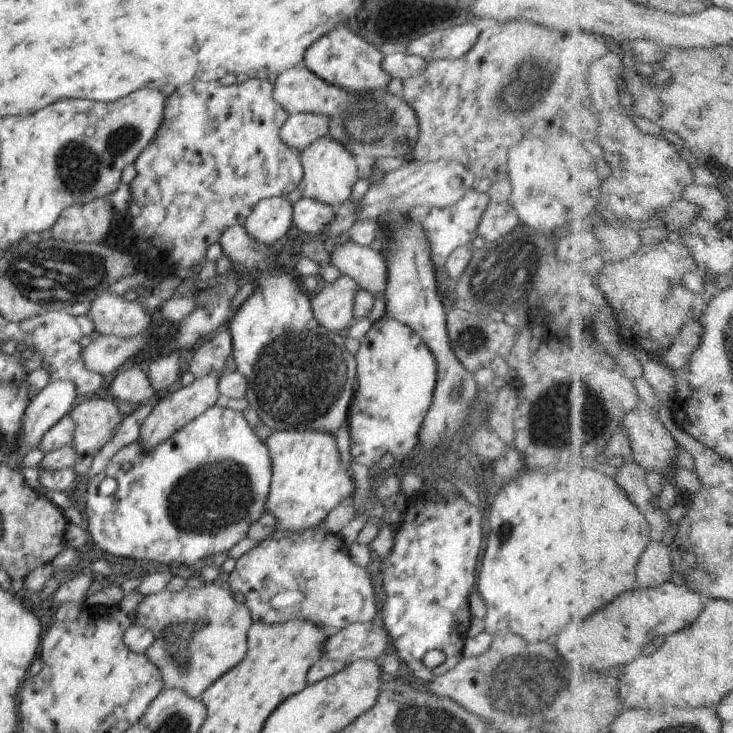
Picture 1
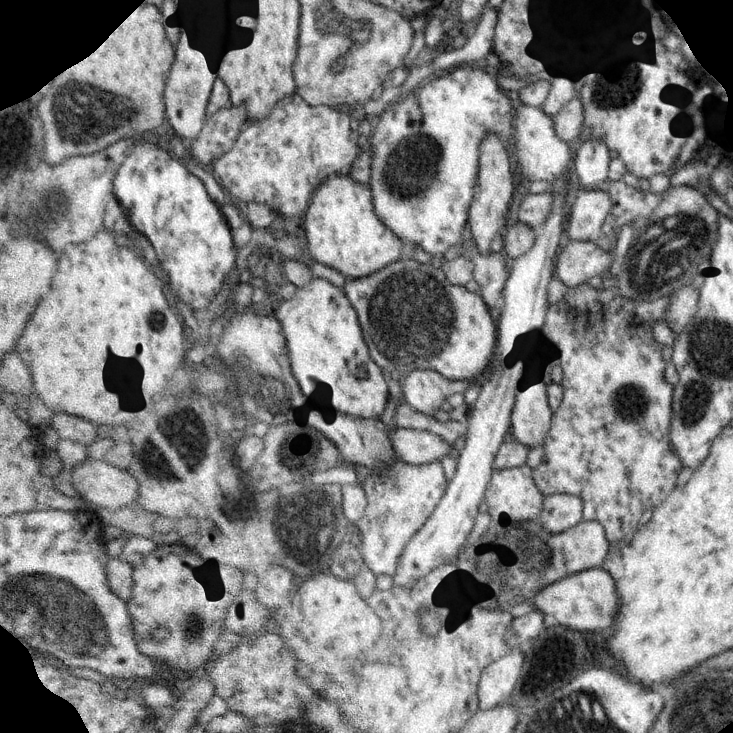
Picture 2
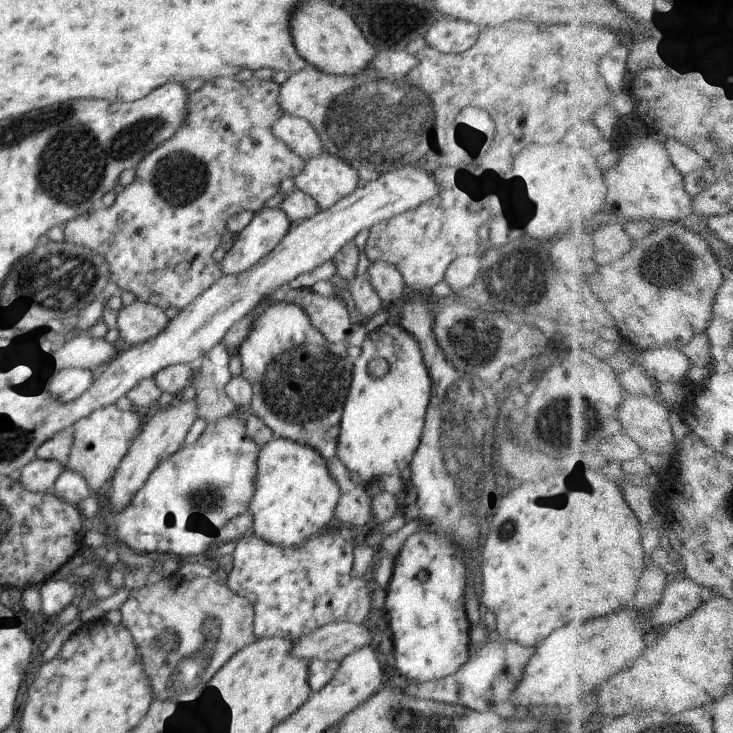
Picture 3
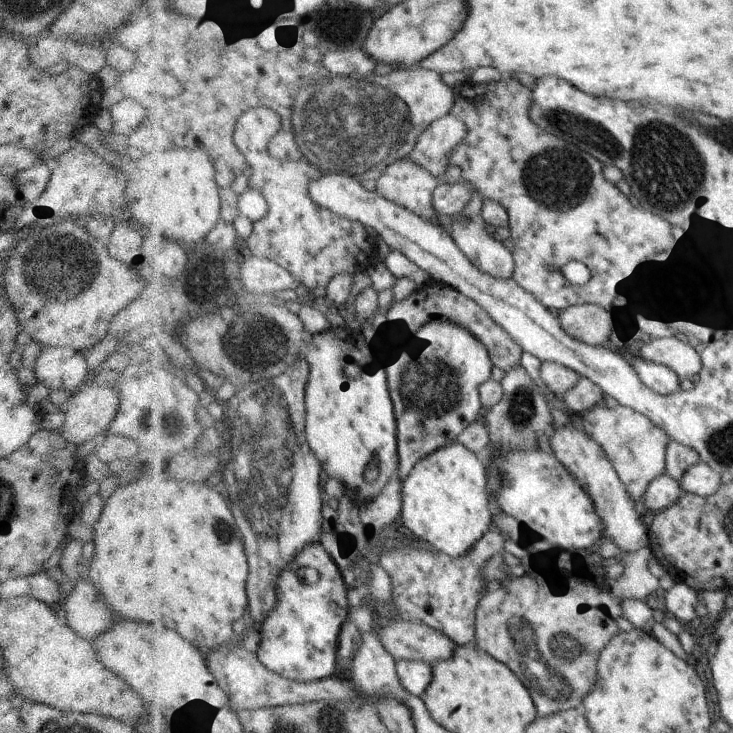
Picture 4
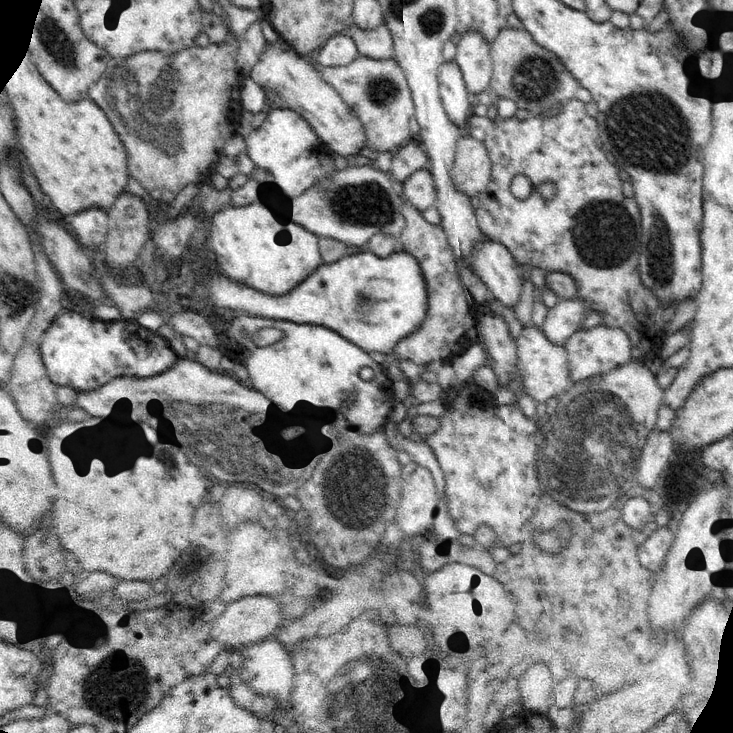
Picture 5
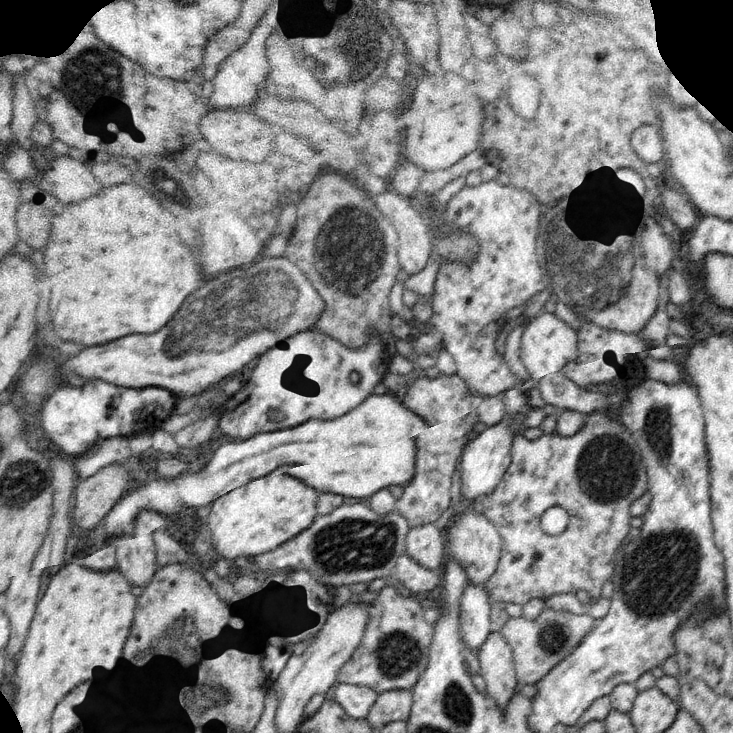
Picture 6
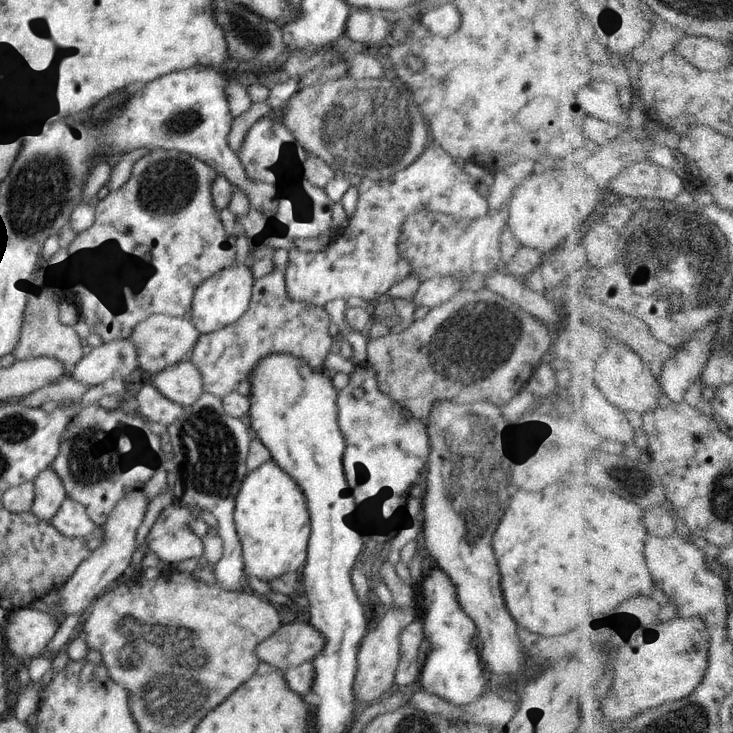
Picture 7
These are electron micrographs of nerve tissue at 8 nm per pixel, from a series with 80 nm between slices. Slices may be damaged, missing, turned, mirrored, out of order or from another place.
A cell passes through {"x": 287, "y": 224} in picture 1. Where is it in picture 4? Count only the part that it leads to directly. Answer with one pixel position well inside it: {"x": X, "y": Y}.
{"x": 484, "y": 252}

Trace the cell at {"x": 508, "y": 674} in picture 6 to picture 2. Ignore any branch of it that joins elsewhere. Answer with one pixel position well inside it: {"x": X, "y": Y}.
{"x": 591, "y": 208}

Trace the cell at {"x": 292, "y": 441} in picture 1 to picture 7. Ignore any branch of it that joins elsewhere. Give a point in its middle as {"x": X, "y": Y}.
{"x": 272, "y": 518}

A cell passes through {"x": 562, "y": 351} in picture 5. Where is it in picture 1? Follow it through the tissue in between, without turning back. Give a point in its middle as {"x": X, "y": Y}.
{"x": 330, "y": 169}

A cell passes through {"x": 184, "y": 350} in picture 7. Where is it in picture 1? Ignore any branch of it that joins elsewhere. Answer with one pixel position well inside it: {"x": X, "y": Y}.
{"x": 112, "y": 316}

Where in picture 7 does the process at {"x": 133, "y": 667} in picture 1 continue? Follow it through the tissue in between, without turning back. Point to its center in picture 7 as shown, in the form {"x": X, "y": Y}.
{"x": 84, "y": 716}

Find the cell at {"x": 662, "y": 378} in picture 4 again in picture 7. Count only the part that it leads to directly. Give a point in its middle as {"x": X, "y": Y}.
{"x": 117, "y": 359}

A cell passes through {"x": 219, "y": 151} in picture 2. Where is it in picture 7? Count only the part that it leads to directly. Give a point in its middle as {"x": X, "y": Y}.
{"x": 295, "y": 644}

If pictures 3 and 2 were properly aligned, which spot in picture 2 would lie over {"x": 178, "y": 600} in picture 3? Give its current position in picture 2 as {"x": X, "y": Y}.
{"x": 375, "y": 67}

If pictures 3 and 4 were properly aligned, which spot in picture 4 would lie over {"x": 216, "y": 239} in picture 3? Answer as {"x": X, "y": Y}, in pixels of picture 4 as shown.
{"x": 516, "y": 239}

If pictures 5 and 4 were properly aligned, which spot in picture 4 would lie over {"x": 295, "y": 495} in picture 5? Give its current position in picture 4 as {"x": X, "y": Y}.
{"x": 228, "y": 398}

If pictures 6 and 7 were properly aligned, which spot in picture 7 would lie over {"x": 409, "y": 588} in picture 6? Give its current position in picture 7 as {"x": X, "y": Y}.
{"x": 148, "y": 415}

